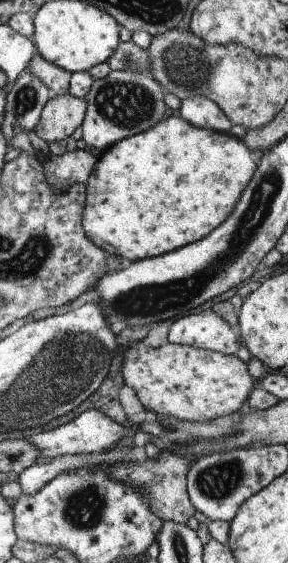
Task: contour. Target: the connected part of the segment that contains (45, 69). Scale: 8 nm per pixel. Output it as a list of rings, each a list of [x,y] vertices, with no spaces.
[[[38,52],[29,60],[26,69],[38,76],[53,96],[60,96],[69,91],[71,72],[47,61]]]

